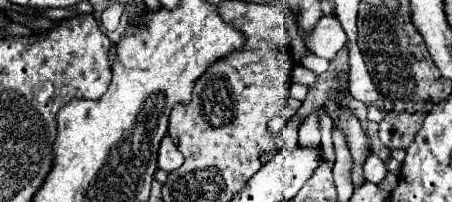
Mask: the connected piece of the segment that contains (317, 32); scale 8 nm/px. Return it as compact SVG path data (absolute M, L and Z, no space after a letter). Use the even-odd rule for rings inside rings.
M322 16L318 20L318 26L304 40L304 44L308 52L332 60L336 52L346 44L346 32L342 30L336 16Z

